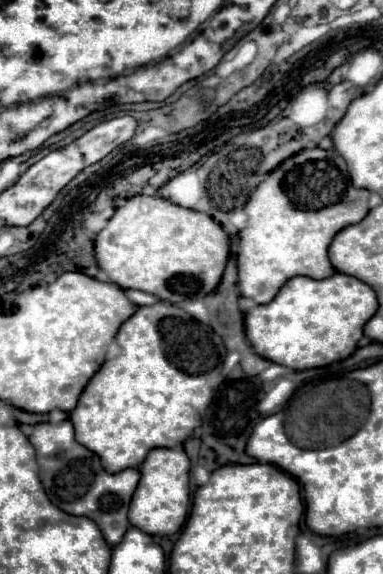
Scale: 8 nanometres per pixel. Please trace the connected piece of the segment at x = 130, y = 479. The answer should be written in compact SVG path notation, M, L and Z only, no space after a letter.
M64 420L60 424L50 424L50 422L36 424L30 442L36 448L40 480L44 484L50 502L72 516L86 516L94 520L102 530L104 540L110 546L116 546L122 540L122 534L130 528L126 514L128 514L130 498L134 494L134 486L138 486L138 478L140 478L138 470L126 468L122 472L108 474L102 468L100 458L74 440L74 428L70 420Z

